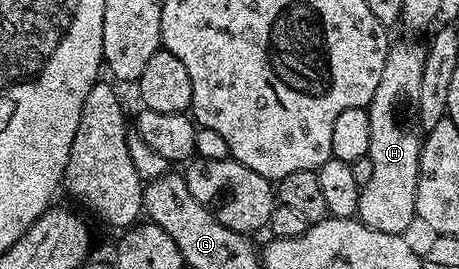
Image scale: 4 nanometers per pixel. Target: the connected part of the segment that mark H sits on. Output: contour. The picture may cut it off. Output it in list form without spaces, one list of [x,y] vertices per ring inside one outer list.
[[[393,40],[388,46],[382,79],[367,105],[370,119],[368,158],[374,167],[370,179],[360,187],[356,217],[374,231],[407,234],[416,216],[416,192],[420,174],[422,130],[416,120],[418,87],[422,84],[422,67],[426,67],[426,48],[412,41]]]

